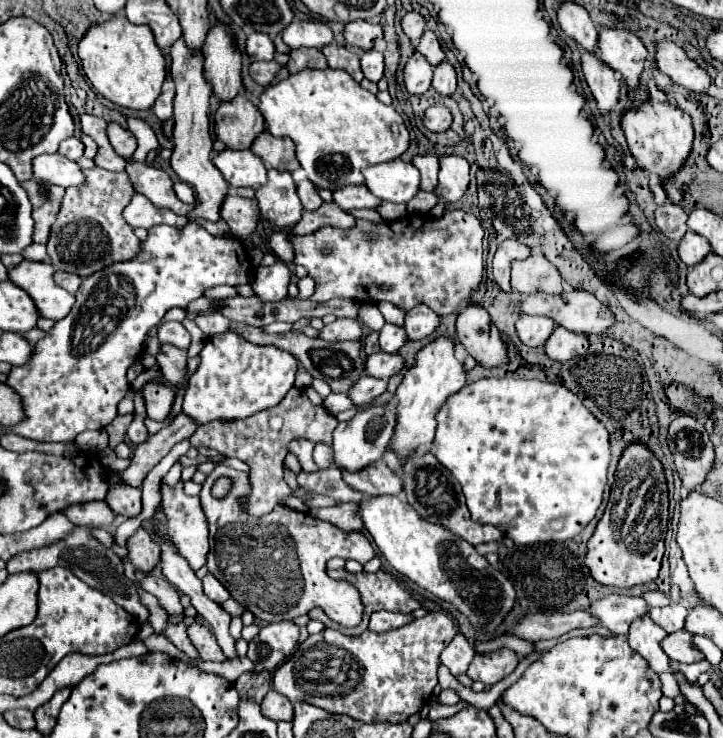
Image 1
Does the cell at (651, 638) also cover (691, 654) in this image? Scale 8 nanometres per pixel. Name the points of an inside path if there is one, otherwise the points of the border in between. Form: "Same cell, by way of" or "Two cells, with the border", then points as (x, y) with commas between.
Two cells, with the border (668, 634), (668, 636), (666, 636), (666, 639), (662, 640), (661, 647), (663, 647), (663, 651), (665, 651), (665, 653), (672, 660)

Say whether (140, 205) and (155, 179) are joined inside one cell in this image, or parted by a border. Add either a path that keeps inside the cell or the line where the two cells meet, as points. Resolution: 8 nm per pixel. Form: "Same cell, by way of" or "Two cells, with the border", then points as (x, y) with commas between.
Two cells, with the border (136, 192), (146, 195), (147, 199), (157, 207), (168, 207), (173, 213), (181, 217), (189, 217)

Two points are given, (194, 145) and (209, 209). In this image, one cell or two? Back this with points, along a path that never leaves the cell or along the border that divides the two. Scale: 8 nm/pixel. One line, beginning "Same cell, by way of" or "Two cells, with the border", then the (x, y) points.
Same cell, by way of (200, 168), (214, 200)

